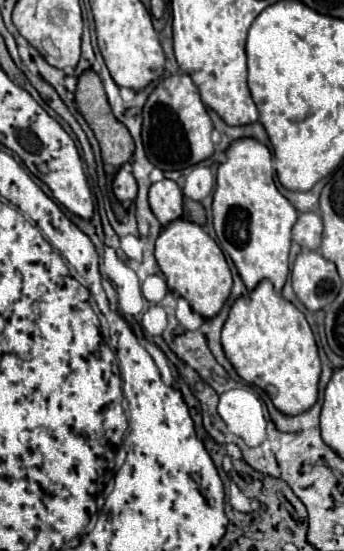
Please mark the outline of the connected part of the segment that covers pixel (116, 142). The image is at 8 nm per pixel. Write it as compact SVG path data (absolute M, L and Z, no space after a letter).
M85 70L85 72L79 76L79 84L77 84L77 90L75 90L75 102L77 102L79 112L81 112L83 118L87 120L89 128L93 130L95 138L99 140L101 156L103 156L105 168L109 168L111 172L115 172L115 170L121 168L125 162L129 162L129 158L131 158L131 154L133 154L133 138L131 138L129 130L113 116L111 106L109 106L109 100L107 100L107 94L105 94L105 90L103 90L103 82L101 82L101 78L99 78L97 72Z

